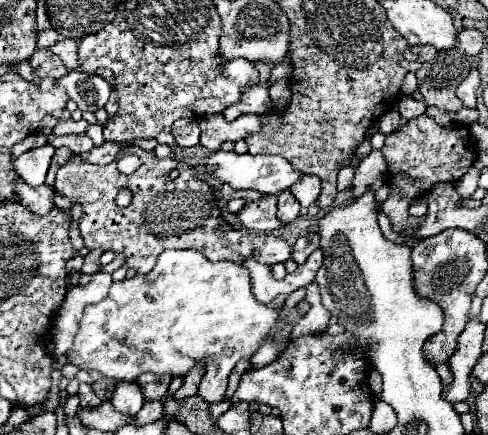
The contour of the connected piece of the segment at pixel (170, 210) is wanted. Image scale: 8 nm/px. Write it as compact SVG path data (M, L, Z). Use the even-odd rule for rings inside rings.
M129 145L123 151L135 153L143 161L143 167L133 175L119 173L117 161L101 167L85 163L79 155L75 155L57 171L53 185L55 191L83 207L79 233L87 249L103 247L115 253L123 253L127 257L127 267L135 269L137 273L149 273L165 249L195 249L213 263L233 261L239 265L243 265L249 257L265 265L285 263L291 257L291 247L283 239L243 229L237 231L227 225L215 203L213 189L205 179L197 179L193 167L177 165L177 161L171 157L157 159L155 153L143 151L135 145ZM173 169L179 171L179 177L175 181L169 179L169 173ZM125 185L131 187L133 201L127 209L121 209L115 203L115 195ZM219 227L225 231L223 237L217 235Z

